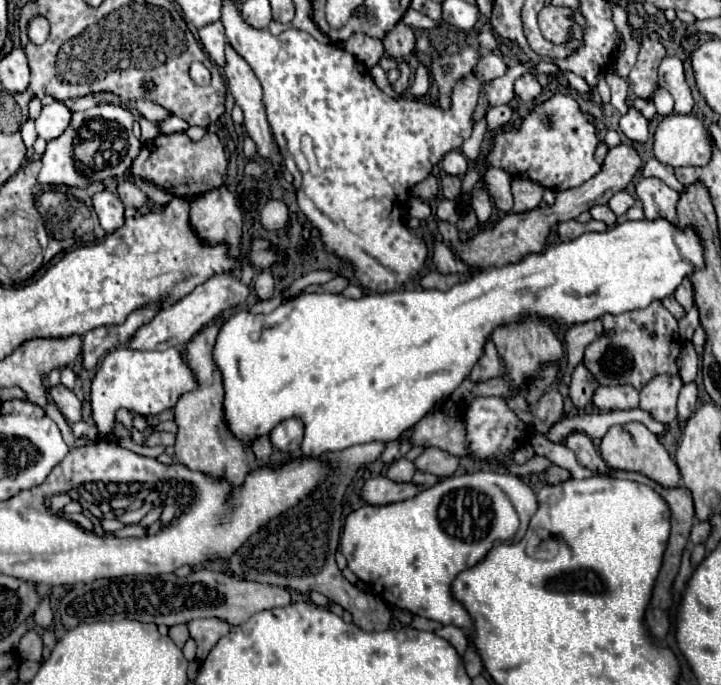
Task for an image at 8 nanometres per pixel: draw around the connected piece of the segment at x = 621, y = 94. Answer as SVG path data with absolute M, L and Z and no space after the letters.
M613 71L607 72L605 74L605 80L610 86L610 103L620 112L622 116L625 115L628 110L626 98L630 87L629 80L617 76L617 74Z

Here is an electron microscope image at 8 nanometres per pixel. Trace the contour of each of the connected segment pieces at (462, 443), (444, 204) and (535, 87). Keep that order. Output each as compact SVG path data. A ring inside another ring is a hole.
M441 410L429 412L419 424L413 426L411 436L401 440L411 440L413 446L437 446L453 456L467 454L463 420L445 416Z
M439 200L439 206L437 206L437 216L441 220L447 220L447 222L457 222L459 220L459 214L457 214L457 202L453 200Z
M525 74L521 78L515 80L515 94L521 98L521 100L535 100L541 96L541 84L537 82L535 76L531 74Z

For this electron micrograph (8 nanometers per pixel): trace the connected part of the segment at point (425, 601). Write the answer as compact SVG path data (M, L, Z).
M498 467L443 478L433 488L419 492L415 498L405 500L403 504L387 504L383 508L371 508L365 504L363 508L351 512L345 520L341 536L341 552L347 558L347 566L359 576L359 580L363 580L367 586L373 586L375 594L387 604L395 604L413 612L415 616L441 624L453 624L469 632L473 628L473 618L465 606L451 596L451 582L459 572L479 564L495 544L519 541L519 508L515 508L515 496L511 496L511 492L515 492L515 488L511 488L511 476L522 479Z

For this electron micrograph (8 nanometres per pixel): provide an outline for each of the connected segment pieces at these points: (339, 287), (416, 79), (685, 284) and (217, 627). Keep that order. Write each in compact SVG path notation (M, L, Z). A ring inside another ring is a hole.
M333 278L333 280L327 282L327 284L307 286L305 292L331 292L331 294L341 294L347 284L349 284L349 282L347 282L345 278Z
M419 66L415 70L415 76L413 76L413 84L409 88L409 94L413 98L423 98L429 90L429 70L425 66Z
M685 278L681 284L679 284L679 288L675 290L675 300L685 308L685 310L691 310L691 306L693 306L693 286L691 286L691 280L689 278Z
M215 618L191 620L187 628L191 638L197 642L197 662L203 662L211 648L217 644L217 640L229 632L229 624Z

